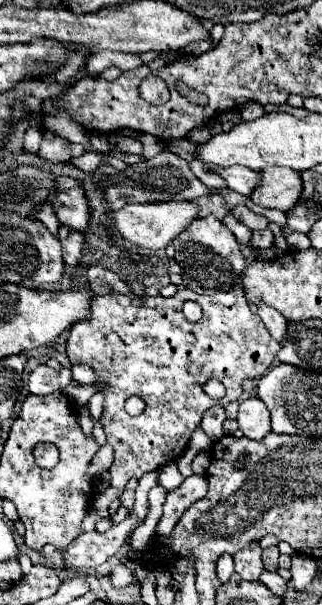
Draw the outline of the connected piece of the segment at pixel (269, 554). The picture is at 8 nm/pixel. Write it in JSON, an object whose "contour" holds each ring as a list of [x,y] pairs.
{"contour":[[[269,547],[263,549],[263,565],[267,571],[277,571],[277,557],[279,557],[279,549],[277,547]]]}

